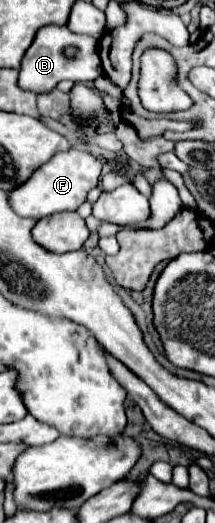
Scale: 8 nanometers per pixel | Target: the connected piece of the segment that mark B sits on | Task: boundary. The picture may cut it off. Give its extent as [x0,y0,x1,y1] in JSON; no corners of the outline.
[18,26,102,94]

